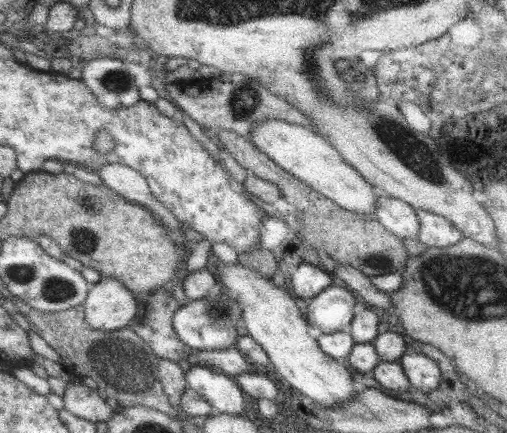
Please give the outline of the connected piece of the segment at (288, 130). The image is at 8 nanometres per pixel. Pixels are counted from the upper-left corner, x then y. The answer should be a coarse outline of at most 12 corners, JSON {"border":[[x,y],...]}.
{"border":[[268,118],[250,139],[278,165],[361,214],[380,190],[320,132]]}

